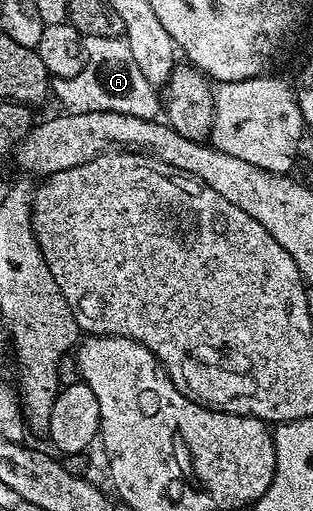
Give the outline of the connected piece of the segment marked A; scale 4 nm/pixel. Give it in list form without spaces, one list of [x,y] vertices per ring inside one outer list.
[[[88,37],[82,42],[84,55],[81,72],[74,78],[54,78],[53,95],[62,102],[69,113],[85,114],[92,111],[112,111],[122,115],[138,116],[154,120],[161,111],[159,93],[139,71],[130,46],[125,39],[112,37]]]

